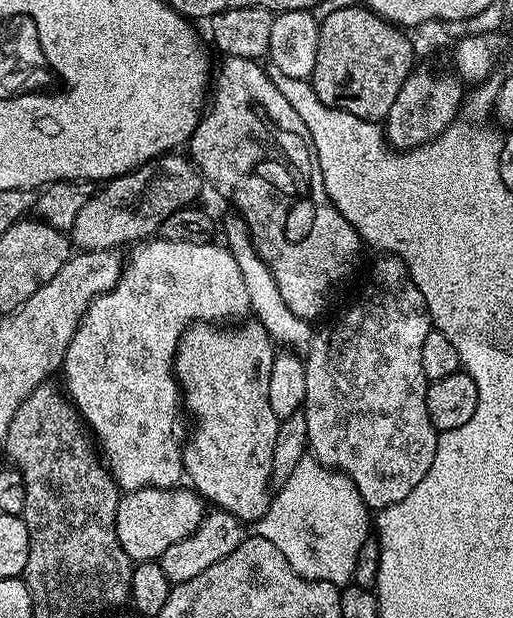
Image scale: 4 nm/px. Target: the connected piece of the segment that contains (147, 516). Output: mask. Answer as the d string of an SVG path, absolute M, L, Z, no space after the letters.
M188 485L143 487L137 491L129 491L121 494L120 503L116 506L116 540L136 563L156 561L162 553L166 553L166 549L170 549L174 541L182 541L182 537L190 537L190 533L198 529L205 514L205 500Z

